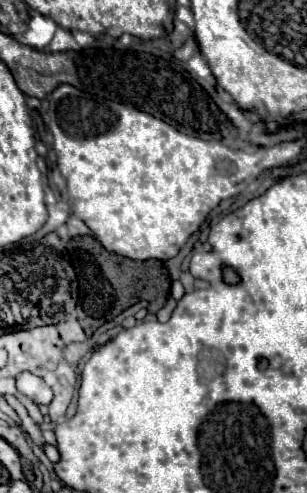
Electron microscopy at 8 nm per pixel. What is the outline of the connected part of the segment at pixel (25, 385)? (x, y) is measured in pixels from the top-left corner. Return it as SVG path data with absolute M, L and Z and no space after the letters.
M22 371L22 373L16 377L16 387L18 387L18 391L20 391L22 395L26 395L28 399L32 399L34 403L38 403L38 405L48 405L48 403L52 401L52 387L56 386L53 375L46 379L34 373Z

